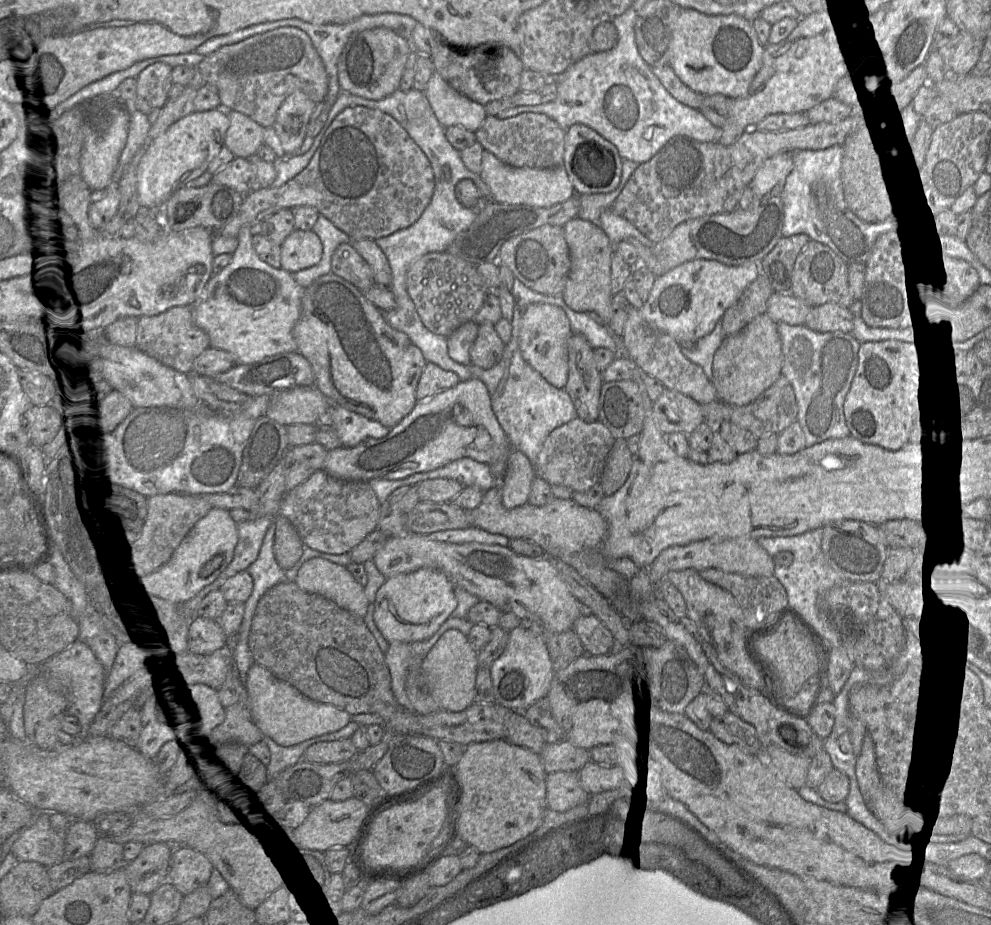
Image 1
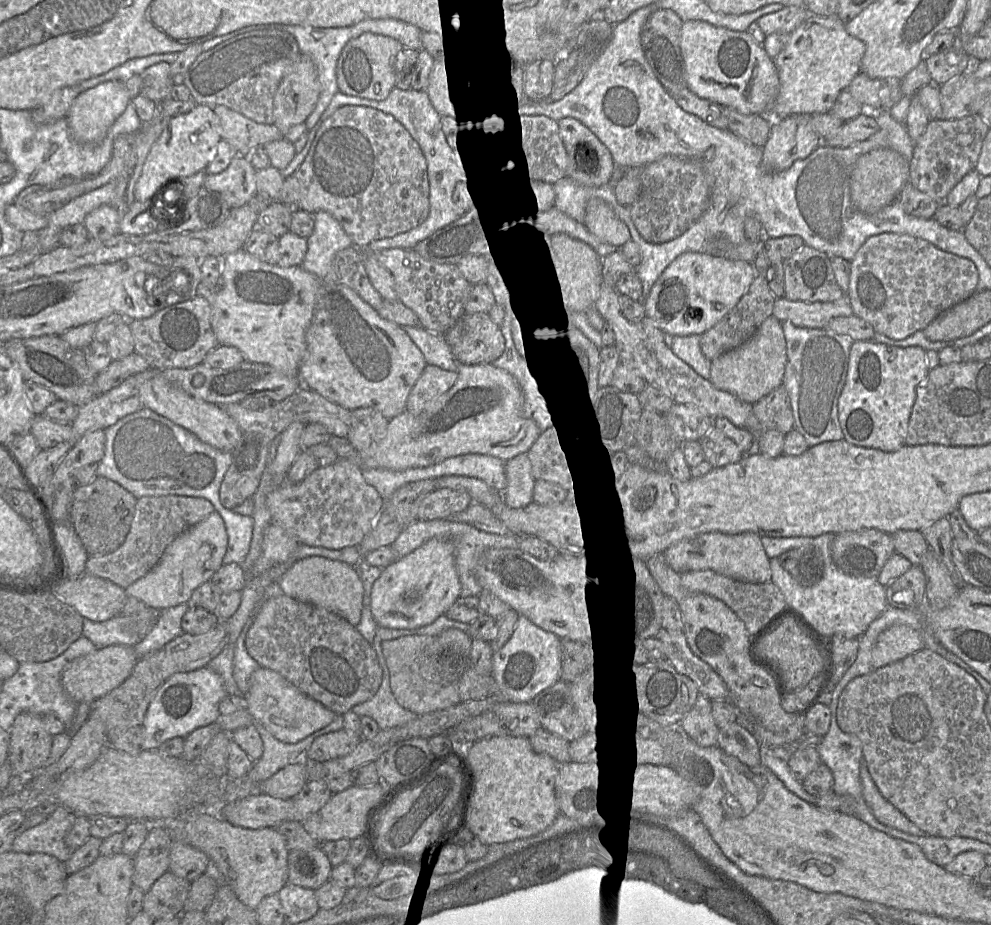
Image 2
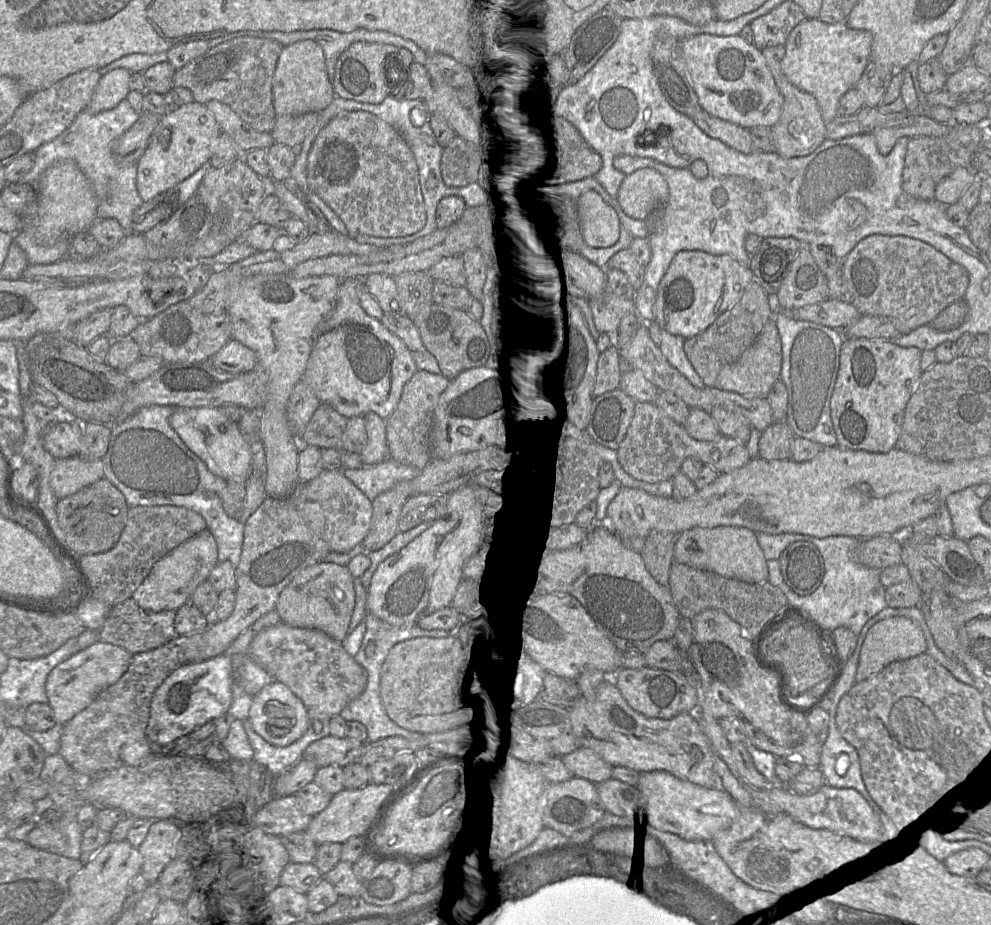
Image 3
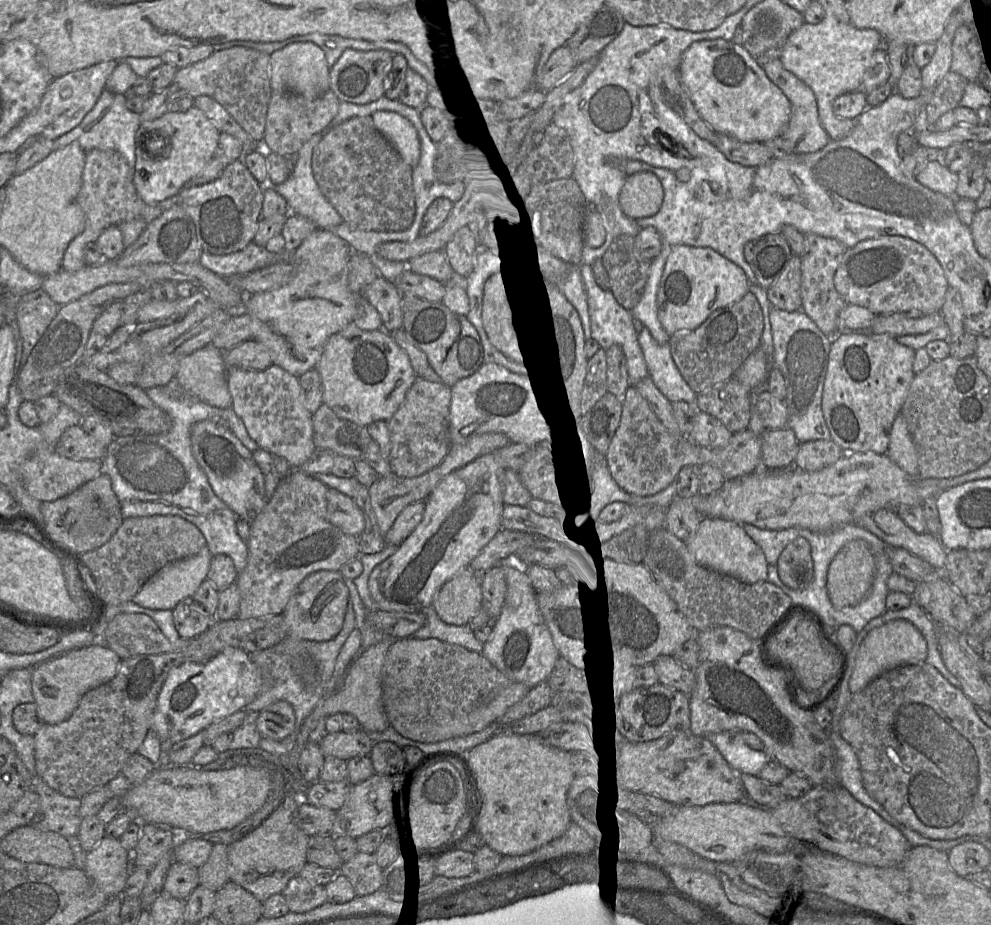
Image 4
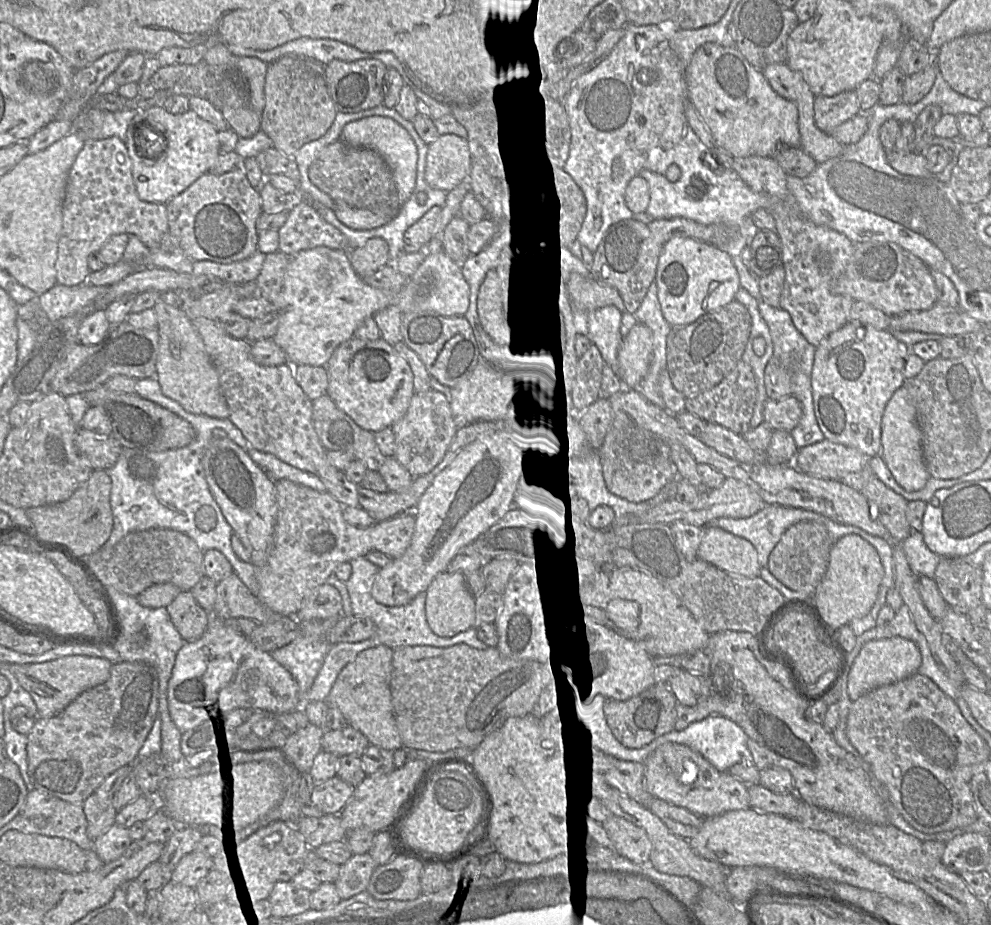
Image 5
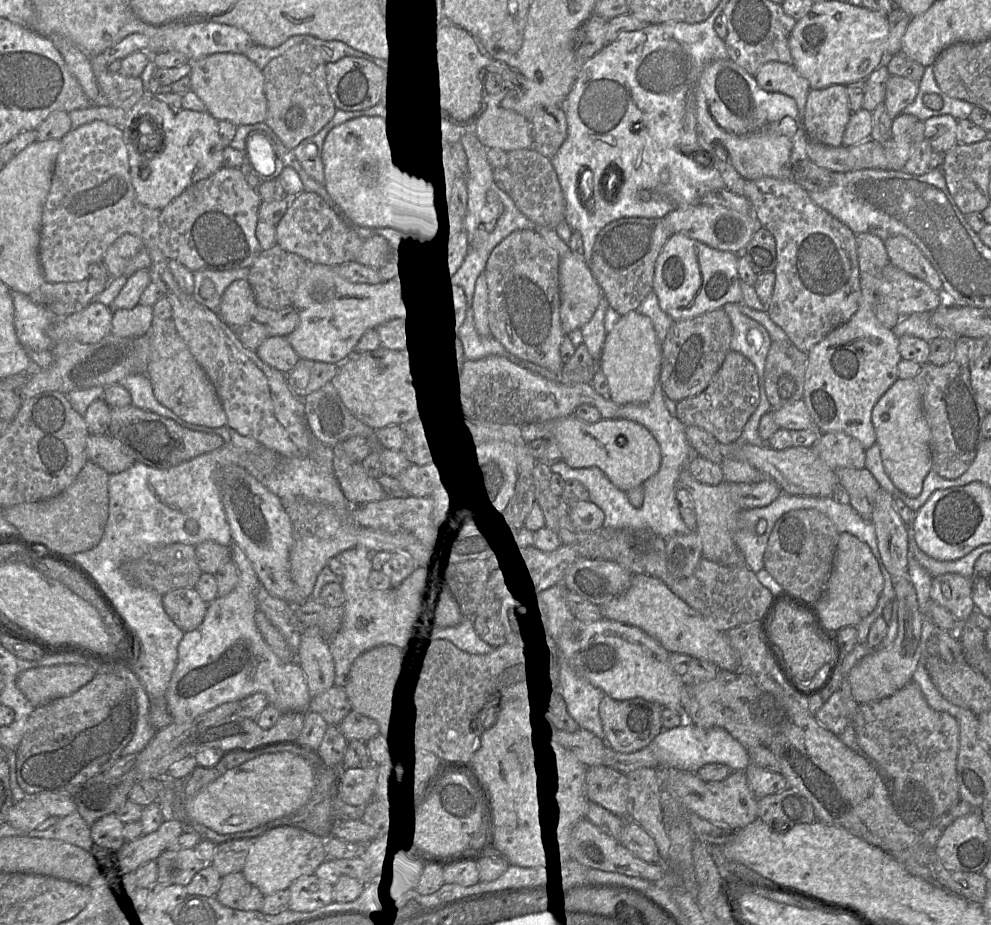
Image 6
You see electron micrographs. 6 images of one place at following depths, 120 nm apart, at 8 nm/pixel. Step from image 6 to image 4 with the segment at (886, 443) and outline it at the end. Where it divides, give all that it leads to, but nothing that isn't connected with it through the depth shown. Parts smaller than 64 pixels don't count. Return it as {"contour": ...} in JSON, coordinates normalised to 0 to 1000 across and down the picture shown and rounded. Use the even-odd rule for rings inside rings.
{"contour":[[[908,446],[902,454],[895,492],[917,516],[926,517],[926,495],[914,455]]]}

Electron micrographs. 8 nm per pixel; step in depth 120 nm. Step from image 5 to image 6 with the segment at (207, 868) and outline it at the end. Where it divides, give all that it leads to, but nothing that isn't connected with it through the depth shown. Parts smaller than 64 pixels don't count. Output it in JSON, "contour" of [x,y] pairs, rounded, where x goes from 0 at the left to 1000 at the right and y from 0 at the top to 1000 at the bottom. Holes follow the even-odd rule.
{"contour":[[[196,918],[168,919],[159,928],[159,955],[188,958],[195,948],[211,935],[199,925]]]}

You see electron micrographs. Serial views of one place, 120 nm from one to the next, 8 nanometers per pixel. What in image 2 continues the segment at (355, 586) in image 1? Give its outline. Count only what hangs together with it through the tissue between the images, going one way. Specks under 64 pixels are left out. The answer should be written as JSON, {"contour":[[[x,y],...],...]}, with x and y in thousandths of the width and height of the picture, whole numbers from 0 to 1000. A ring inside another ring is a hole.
{"contour":[[[323,601],[310,602],[295,610],[281,630],[286,642],[337,662],[358,678],[364,670],[367,657],[366,630],[360,616],[347,608]]]}

